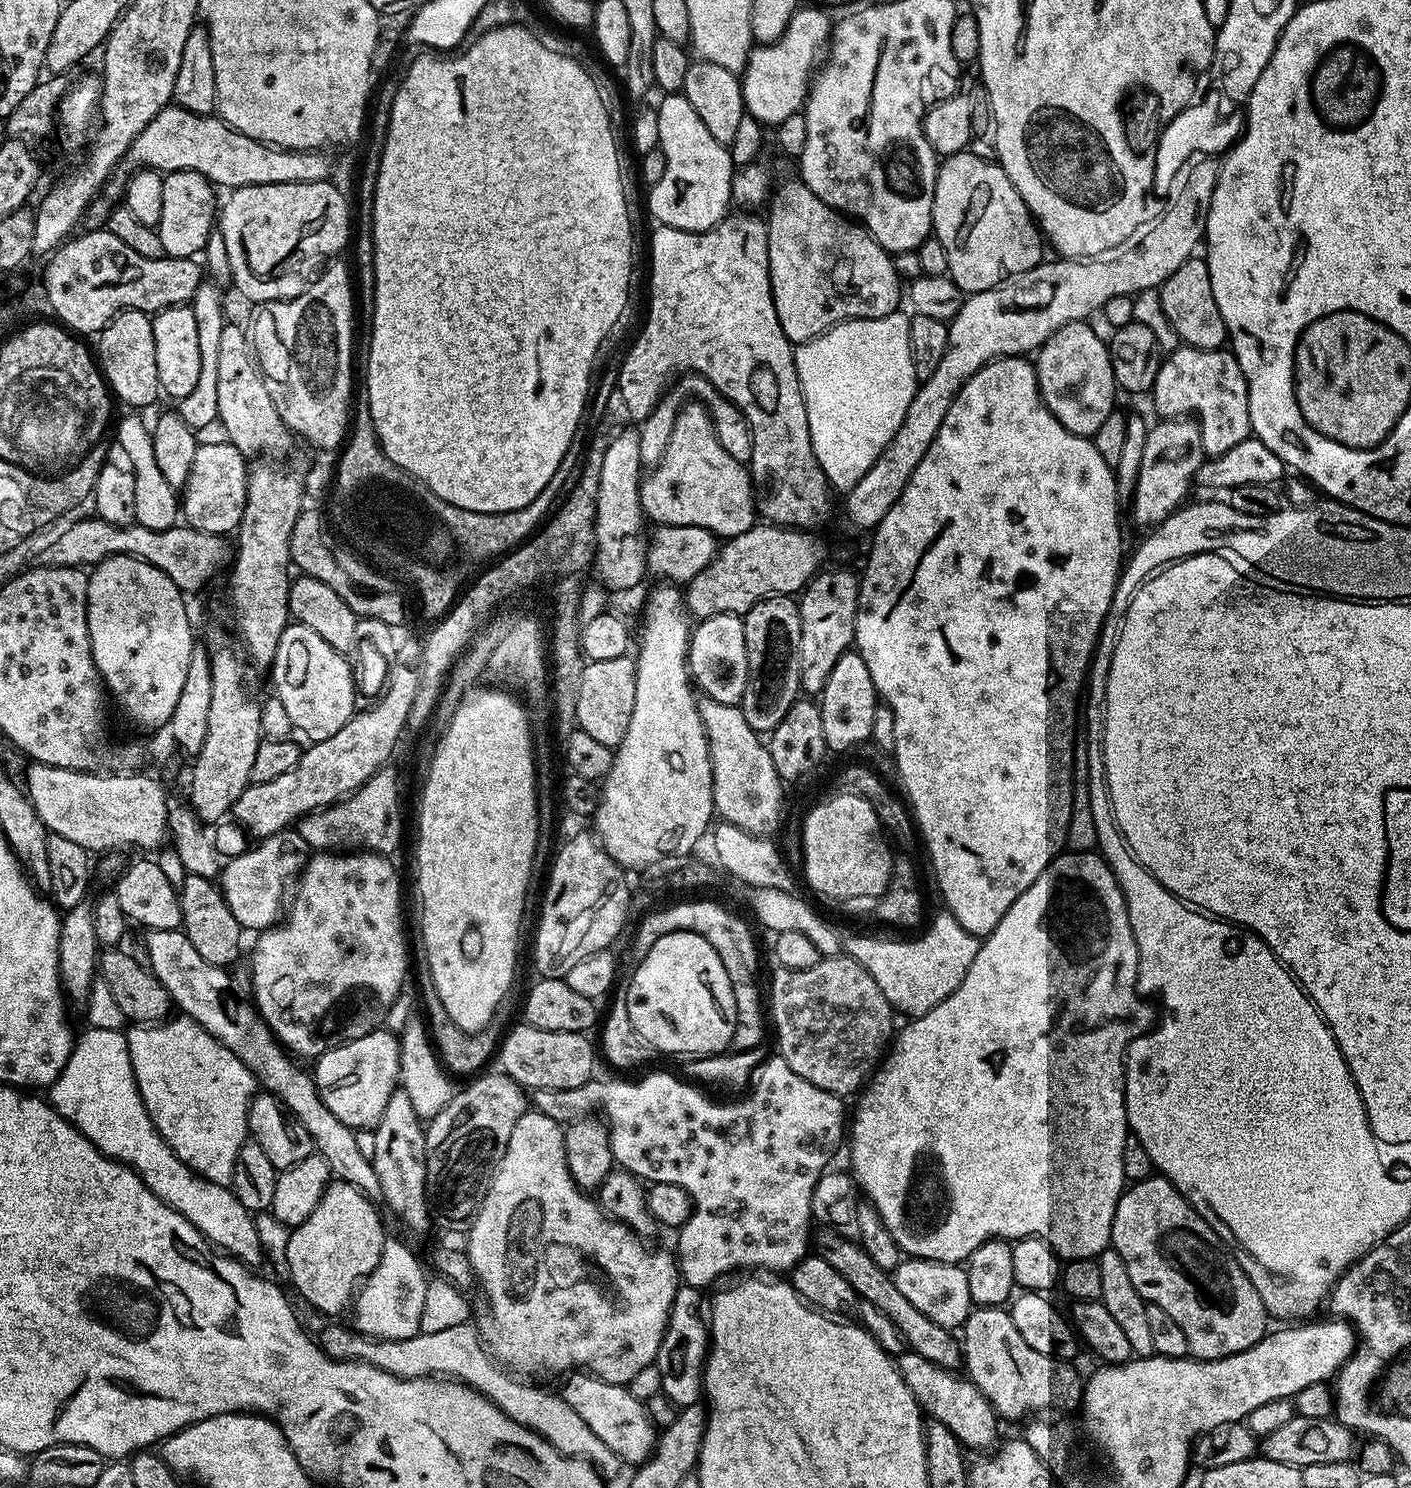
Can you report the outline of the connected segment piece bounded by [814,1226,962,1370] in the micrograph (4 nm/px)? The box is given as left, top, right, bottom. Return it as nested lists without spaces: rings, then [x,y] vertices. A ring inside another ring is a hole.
[[[820,1226],[814,1232],[814,1252],[815,1255],[826,1258],[826,1262],[830,1262],[830,1266],[834,1266],[834,1270],[838,1270],[838,1274],[842,1274],[842,1278],[846,1278],[850,1286],[854,1286],[860,1300],[869,1300],[890,1318],[911,1351],[922,1354],[922,1358],[930,1358],[930,1362],[943,1368],[956,1370],[961,1367],[962,1344],[957,1337],[956,1340],[952,1337],[955,1336],[953,1329],[938,1326],[938,1322],[930,1322],[930,1318],[926,1318],[926,1314],[922,1314],[922,1310],[913,1306],[898,1291],[898,1286],[894,1286],[892,1274],[882,1270],[882,1266],[874,1266],[874,1258],[866,1254],[866,1250],[859,1242],[846,1239],[834,1228]]]

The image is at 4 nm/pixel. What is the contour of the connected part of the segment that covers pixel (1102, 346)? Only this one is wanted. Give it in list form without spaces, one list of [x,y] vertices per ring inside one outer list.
[[[1075,320],[1062,326],[1054,334],[1050,334],[1048,341],[1034,356],[1038,390],[1044,405],[1052,411],[1058,422],[1062,422],[1062,426],[1066,426],[1066,430],[1089,438],[1096,435],[1098,426],[1102,426],[1102,422],[1106,422],[1106,418],[1117,407],[1116,395],[1118,395],[1105,337],[1103,335],[1100,337],[1090,325],[1091,323],[1083,320]]]

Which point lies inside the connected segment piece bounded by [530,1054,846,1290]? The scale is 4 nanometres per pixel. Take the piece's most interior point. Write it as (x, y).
(750, 1167)

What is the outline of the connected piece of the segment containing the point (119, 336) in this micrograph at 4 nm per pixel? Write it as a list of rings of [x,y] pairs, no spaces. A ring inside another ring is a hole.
[[[125,308],[118,315],[113,316],[98,333],[100,339],[100,356],[98,352],[98,367],[104,374],[104,379],[110,389],[111,395],[117,401],[129,404],[129,409],[142,410],[148,408],[156,399],[161,399],[162,389],[158,378],[158,358],[154,355],[154,330],[152,329],[152,316],[146,312],[139,312],[133,308]]]

